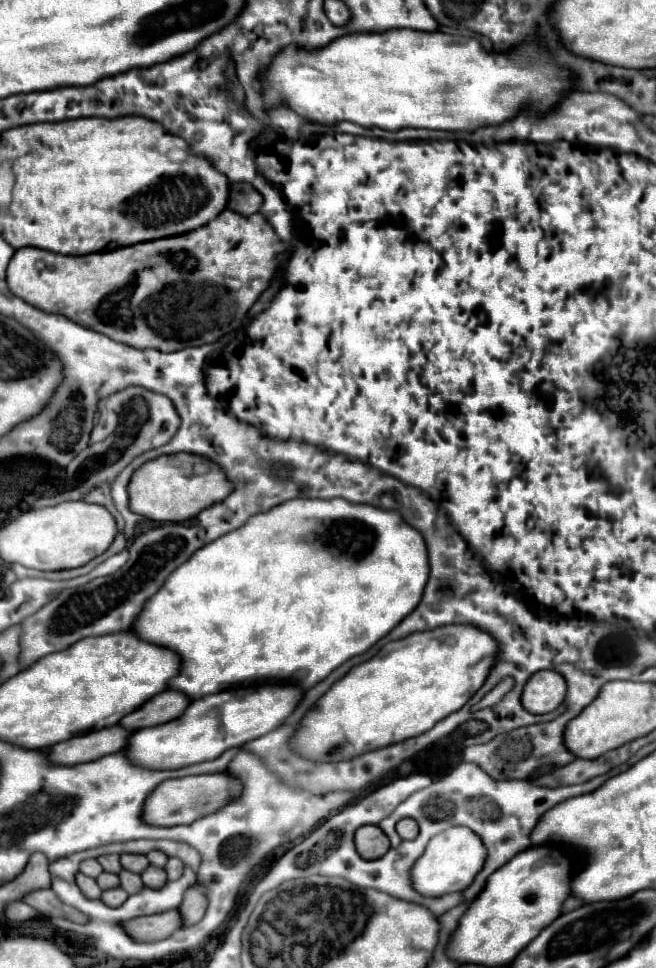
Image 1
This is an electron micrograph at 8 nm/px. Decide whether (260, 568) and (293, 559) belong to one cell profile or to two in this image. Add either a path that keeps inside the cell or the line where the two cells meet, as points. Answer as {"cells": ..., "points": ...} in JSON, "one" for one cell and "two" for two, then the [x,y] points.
{"cells":"one","points":[[278,569]]}

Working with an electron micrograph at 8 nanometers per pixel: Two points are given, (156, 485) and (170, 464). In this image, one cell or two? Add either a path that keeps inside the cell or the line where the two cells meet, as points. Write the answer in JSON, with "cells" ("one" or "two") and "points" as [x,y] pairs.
{"cells":"one","points":[[160,473]]}

